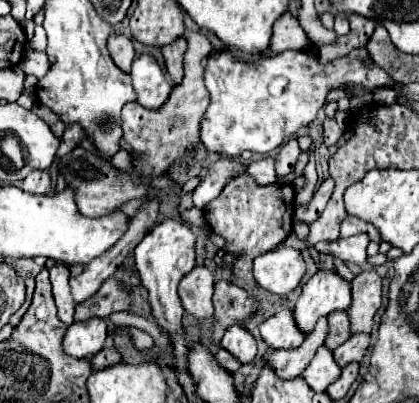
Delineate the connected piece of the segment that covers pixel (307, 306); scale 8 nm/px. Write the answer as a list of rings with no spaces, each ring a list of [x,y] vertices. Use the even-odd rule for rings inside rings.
[[[320,268],[302,288],[302,296],[294,306],[296,324],[306,334],[312,332],[316,320],[334,310],[346,310],[352,302],[350,282],[336,270]]]

